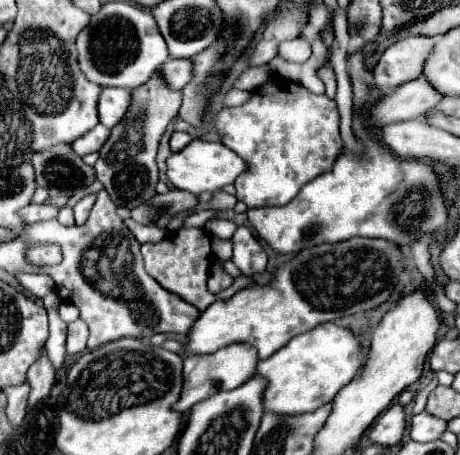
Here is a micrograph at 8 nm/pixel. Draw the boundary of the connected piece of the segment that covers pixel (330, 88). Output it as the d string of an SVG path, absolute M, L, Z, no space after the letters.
M327 60L323 66L317 68L317 76L325 84L325 88L327 88L325 94L329 98L335 98L335 72L333 72L333 66L331 66L331 60Z

